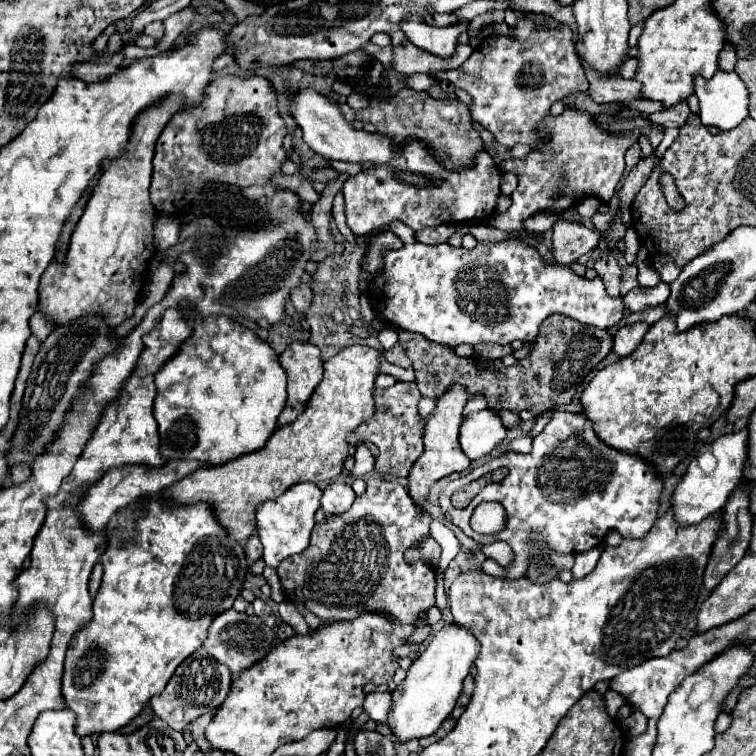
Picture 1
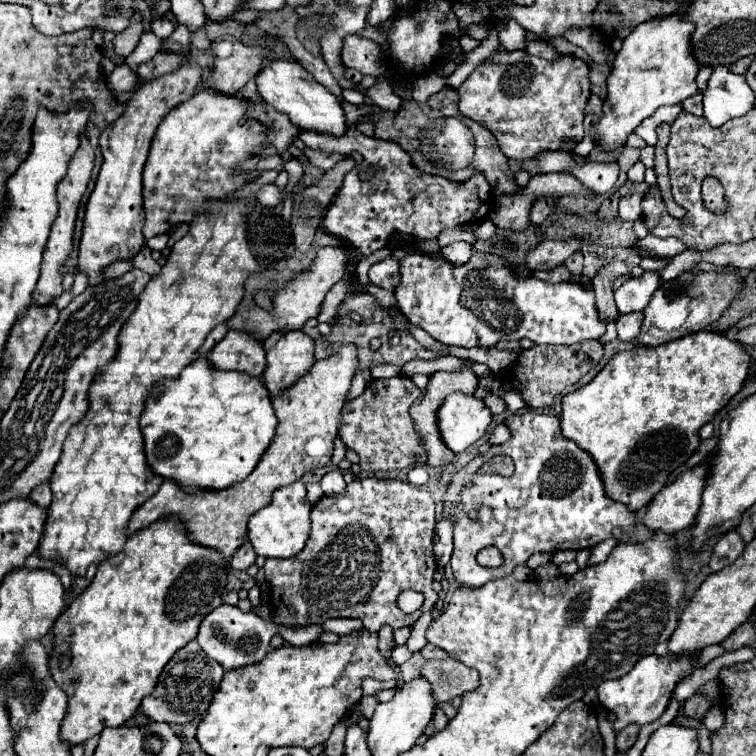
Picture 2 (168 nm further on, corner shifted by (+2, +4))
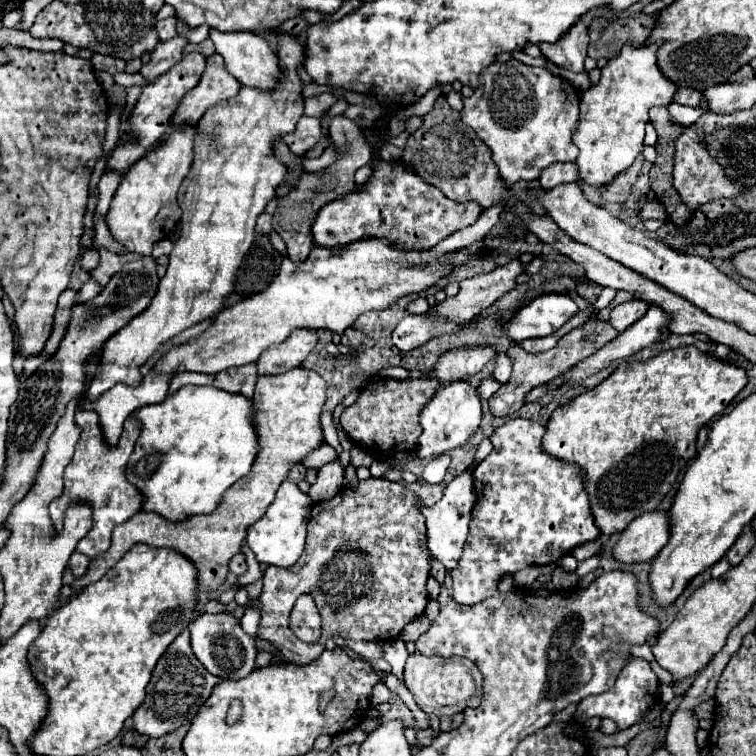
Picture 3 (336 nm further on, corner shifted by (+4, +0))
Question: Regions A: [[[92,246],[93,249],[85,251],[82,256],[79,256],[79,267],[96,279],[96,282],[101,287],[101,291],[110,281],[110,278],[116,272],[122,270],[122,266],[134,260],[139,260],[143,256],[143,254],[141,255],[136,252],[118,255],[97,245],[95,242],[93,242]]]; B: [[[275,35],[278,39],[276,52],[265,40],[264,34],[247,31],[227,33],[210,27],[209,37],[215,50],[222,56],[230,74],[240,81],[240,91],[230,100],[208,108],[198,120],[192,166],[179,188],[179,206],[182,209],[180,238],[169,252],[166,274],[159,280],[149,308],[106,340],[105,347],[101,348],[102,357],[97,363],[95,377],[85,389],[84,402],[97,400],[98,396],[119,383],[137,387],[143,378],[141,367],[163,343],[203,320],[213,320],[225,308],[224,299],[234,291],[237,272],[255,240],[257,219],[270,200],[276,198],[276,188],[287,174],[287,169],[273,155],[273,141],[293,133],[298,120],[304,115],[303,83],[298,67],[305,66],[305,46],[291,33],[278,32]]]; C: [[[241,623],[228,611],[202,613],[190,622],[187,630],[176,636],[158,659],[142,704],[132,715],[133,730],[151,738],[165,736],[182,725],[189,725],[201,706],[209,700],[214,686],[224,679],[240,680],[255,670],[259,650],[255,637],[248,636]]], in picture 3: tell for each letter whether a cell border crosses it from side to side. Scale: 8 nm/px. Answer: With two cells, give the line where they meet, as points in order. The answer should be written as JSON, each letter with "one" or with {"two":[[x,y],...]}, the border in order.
{"A":{"two":[[93,249],[98,253],[99,261],[88,272]]},"B":{"two":[[275,52],[280,69],[280,80],[275,87],[260,90],[240,85]]},"C":{"two":[[187,629],[191,651],[200,663],[219,680]]}}

